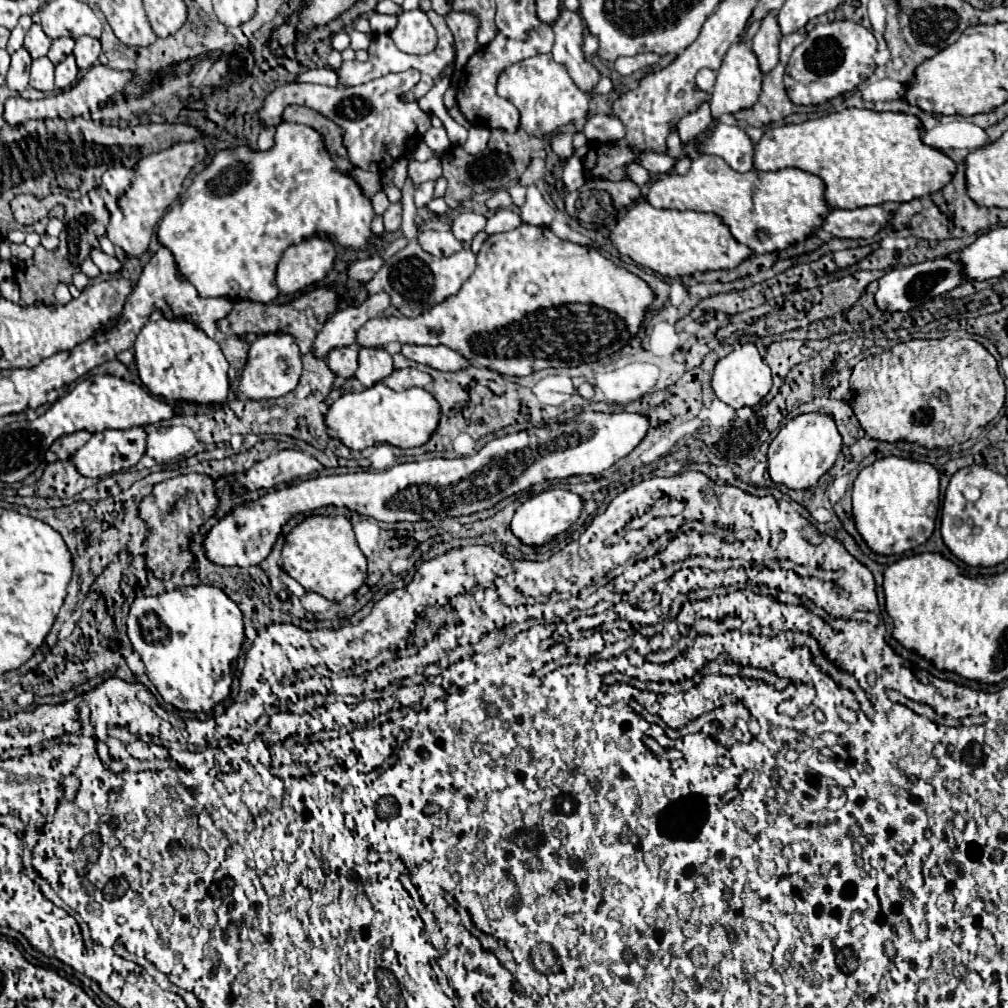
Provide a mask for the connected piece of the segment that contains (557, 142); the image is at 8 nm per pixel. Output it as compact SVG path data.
M556 133L556 135L550 139L550 143L552 143L554 153L556 153L560 159L568 161L568 159L574 155L574 145L572 145L572 135L570 135L570 133Z

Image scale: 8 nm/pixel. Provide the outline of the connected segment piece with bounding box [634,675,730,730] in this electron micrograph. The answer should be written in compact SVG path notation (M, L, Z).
M719 675L719 676L708 676L708 677L703 677L702 680L701 680L701 682L700 682L699 684L693 686L692 688L690 688L690 689L688 689L688 690L682 691L682 692L680 692L680 693L678 693L678 694L664 694L664 695L663 695L663 694L654 694L654 693L649 692L649 691L647 691L647 690L639 690L639 689L637 689L637 688L634 688L634 691L636 691L636 695L634 695L634 700L637 701L637 702L639 702L639 703L640 703L648 712L650 712L651 714L656 715L656 716L659 716L659 717L662 719L662 721L666 724L666 726L668 726L669 728L674 729L674 730L679 730L679 729L682 729L682 728L684 728L685 726L689 725L694 719L698 718L698 717L701 716L703 713L709 712L709 711L713 710L714 708L716 708L716 707L712 707L712 709L708 709L708 711L702 711L702 713L700 713L700 709L704 709L704 707L700 707L700 705L704 705L704 701L702 701L702 697L700 697L700 693L710 693L710 689L712 689L712 693L720 693L720 685L730 685L730 676L721 676L721 675Z

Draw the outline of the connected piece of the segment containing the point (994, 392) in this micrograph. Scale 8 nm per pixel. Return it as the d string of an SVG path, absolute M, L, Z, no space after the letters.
M912 339L898 343L888 351L858 361L850 377L850 403L868 437L888 443L912 441L928 449L964 443L976 427L990 423L998 415L1004 399L1006 387L998 363L988 349L974 339L956 339L952 343L948 343L948 339Z

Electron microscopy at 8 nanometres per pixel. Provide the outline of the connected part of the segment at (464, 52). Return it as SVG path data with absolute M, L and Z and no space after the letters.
M450 11L446 15L446 23L450 25L450 31L456 39L456 69L462 69L466 61L480 49L476 39L480 21L474 13Z

